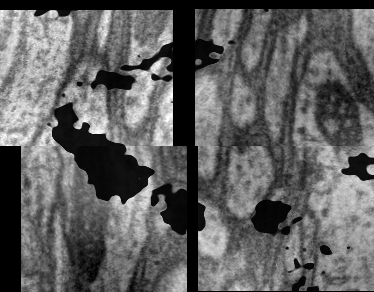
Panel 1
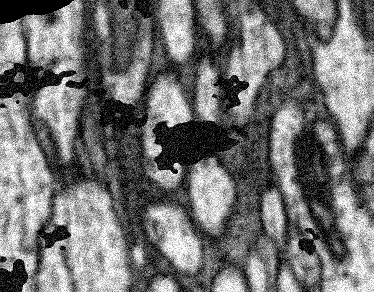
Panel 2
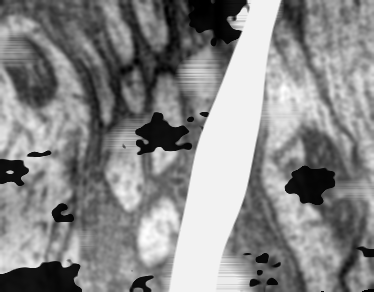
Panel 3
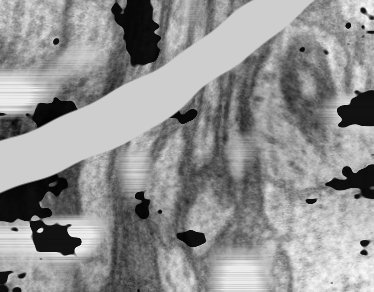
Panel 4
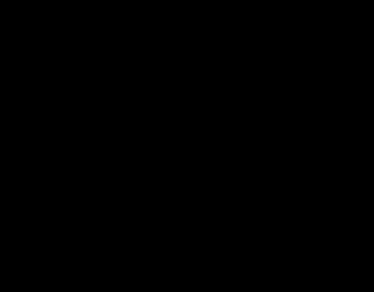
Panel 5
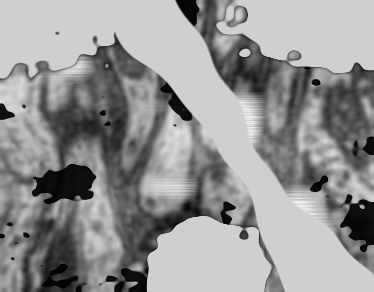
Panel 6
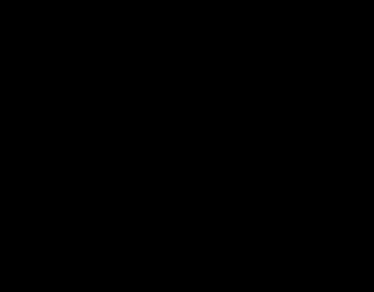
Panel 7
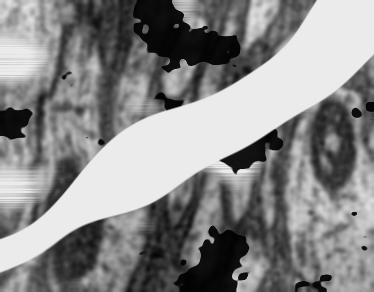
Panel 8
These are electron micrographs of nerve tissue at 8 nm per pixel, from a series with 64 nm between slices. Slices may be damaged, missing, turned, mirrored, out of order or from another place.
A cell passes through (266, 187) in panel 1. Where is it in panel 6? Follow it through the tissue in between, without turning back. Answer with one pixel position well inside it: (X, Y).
(232, 194)

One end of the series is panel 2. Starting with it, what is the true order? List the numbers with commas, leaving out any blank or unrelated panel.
2, 6, 1, 3, 8, 4

